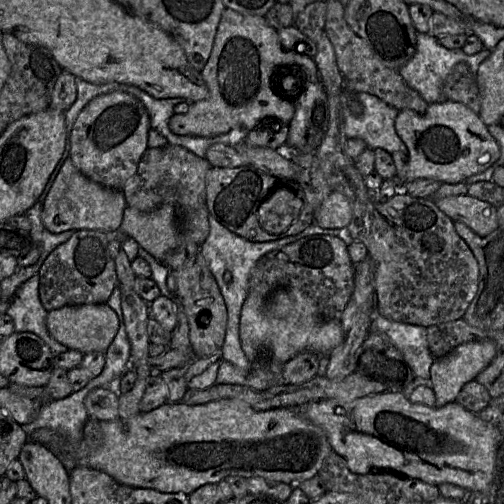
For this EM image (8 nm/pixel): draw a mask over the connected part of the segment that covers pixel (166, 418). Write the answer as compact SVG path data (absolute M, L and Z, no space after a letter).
M221 399L201 405L166 402L150 412L139 412L127 419L99 421L99 425L102 441L81 464L105 472L120 484L163 493L190 495L205 484L218 484L230 476L262 477L298 486L318 475L324 460L333 451L324 430L307 420L298 409L255 410L237 399Z

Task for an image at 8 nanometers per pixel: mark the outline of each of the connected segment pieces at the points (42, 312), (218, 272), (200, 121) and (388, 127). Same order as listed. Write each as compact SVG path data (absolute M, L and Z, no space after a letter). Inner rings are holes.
M38 273L22 283L16 290L6 315L10 316L16 332L32 332L40 337L53 355L66 352L68 348L57 342L46 327L47 311L39 298Z
M211 215L208 217L208 223L209 235L200 246L199 252L204 257L209 270L217 282L227 309L226 336L221 348L221 354L223 360L233 364L242 371L249 371L252 368L252 364L247 359L240 341L240 315L242 306L248 295L250 274L257 261L268 252L278 250L310 235L325 234L337 236L345 240L345 232L342 229L322 228L314 222L296 235L268 242L251 242L229 231Z
M225 8L222 12L221 19L220 19L219 25L217 27L217 32L215 35L215 39L214 39L214 43L213 43L213 47L212 47L210 56L208 58L208 61L207 61L205 67L201 71L201 77L207 86L208 95L203 100L194 102L194 103L190 103L189 110L187 113L174 114L169 119L168 127L173 134L176 134L178 136L210 138L210 137L215 137L217 135L226 134L229 131L231 131L232 129L244 129L244 130L250 132L251 130L260 126L261 124L265 125L265 124L269 124L269 122L280 122L282 124L289 125L290 121L292 120L292 118L294 116L294 113L295 113L294 101L292 99L290 99L289 97L293 97L294 95L291 96L291 95L279 94L276 91L276 87L274 84L274 77L275 77L275 74L280 71L277 74L277 80L278 80L278 78L280 77L280 75L282 73L284 73L290 69L295 70L295 72L300 72L304 82L321 81L320 75L318 72L318 68L317 68L314 58L311 58L305 54L300 54L294 50L287 50L286 48L284 48L284 46L282 45L282 43L280 41L278 31L268 23L265 16L253 16L250 14L241 14L235 10Z
M344 83L345 135L348 138L363 139L368 148L382 148L389 153L395 151L406 152L407 147L395 129L395 121L399 110L388 105L377 96L366 92L357 93L355 96L364 108L361 115L355 115L351 111Z

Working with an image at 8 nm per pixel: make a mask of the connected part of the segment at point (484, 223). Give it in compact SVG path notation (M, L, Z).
M460 195L434 199L434 203L453 222L465 223L481 237L491 234L498 227L497 208L488 202Z

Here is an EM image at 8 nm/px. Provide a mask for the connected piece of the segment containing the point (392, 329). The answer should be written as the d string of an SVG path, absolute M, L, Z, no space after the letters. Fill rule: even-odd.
M380 314L373 316L372 330L378 330L401 352L415 377L430 378L430 368L435 361L427 341L427 328L396 322Z

